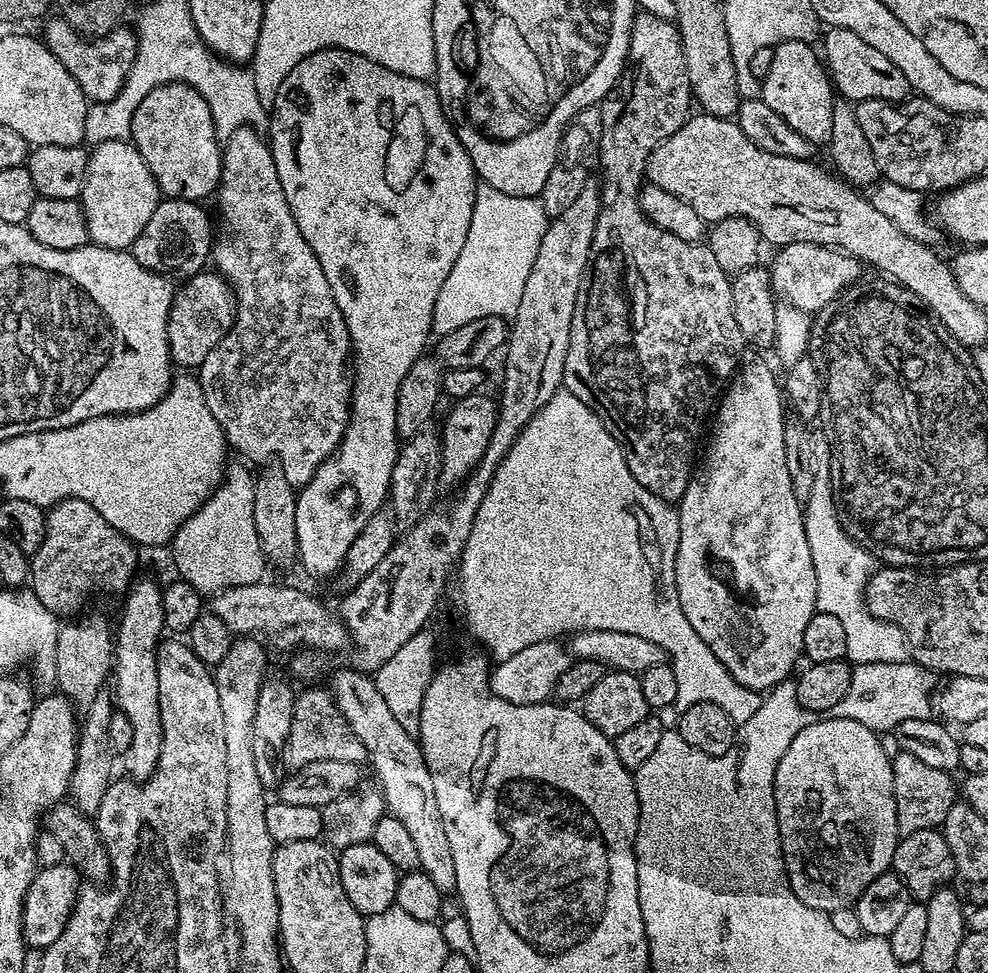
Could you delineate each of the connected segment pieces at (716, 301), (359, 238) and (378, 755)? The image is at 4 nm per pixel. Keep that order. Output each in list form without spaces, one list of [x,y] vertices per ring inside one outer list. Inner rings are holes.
[[[641,11],[637,15],[636,19],[632,21],[632,33],[628,43],[628,58],[624,61],[624,71],[620,73],[616,79],[616,84],[605,94],[598,107],[602,114],[602,138],[600,139],[598,168],[604,171],[604,180],[599,181],[600,209],[598,210],[598,220],[594,226],[594,238],[590,242],[586,270],[582,274],[582,286],[578,290],[578,302],[574,306],[570,346],[566,350],[563,387],[570,394],[574,394],[574,398],[586,402],[586,406],[590,406],[590,410],[594,410],[594,414],[602,422],[602,426],[606,426],[606,430],[610,430],[613,441],[619,444],[624,452],[626,466],[630,466],[630,474],[634,474],[634,478],[638,478],[638,482],[642,482],[642,486],[646,486],[646,490],[650,490],[650,494],[669,502],[678,502],[686,494],[686,486],[692,481],[694,475],[694,461],[697,459],[696,443],[700,440],[704,419],[707,418],[708,411],[710,411],[710,416],[722,389],[733,379],[734,373],[741,367],[740,355],[746,351],[746,345],[742,338],[742,330],[738,326],[738,322],[734,320],[732,282],[729,273],[724,272],[722,266],[718,266],[718,262],[715,260],[714,254],[708,249],[707,243],[682,242],[682,238],[677,238],[668,230],[654,226],[654,222],[650,222],[650,218],[646,218],[640,205],[640,190],[646,180],[650,154],[663,140],[670,138],[670,134],[674,134],[687,122],[694,108],[690,74],[686,74],[686,54],[682,54],[680,29],[673,21],[658,18],[646,11]]]
[[[323,48],[306,57],[278,86],[278,94],[274,98],[274,106],[270,109],[267,131],[270,135],[270,147],[274,166],[278,166],[278,179],[282,181],[282,191],[286,194],[286,202],[290,202],[290,214],[294,214],[294,222],[298,222],[298,230],[302,230],[302,238],[314,250],[318,263],[322,266],[322,274],[326,274],[326,282],[330,282],[330,290],[334,294],[334,302],[338,302],[338,310],[342,310],[342,318],[346,322],[348,337],[352,343],[350,349],[350,379],[352,381],[352,402],[348,428],[336,451],[318,466],[314,478],[303,485],[296,494],[294,510],[294,530],[296,531],[296,556],[300,564],[312,576],[332,576],[344,567],[344,559],[354,546],[354,538],[362,534],[366,522],[374,518],[376,512],[385,507],[390,490],[390,478],[394,474],[394,462],[398,451],[396,434],[396,399],[402,386],[402,378],[414,366],[416,359],[425,355],[428,336],[433,335],[432,319],[434,318],[434,302],[438,302],[438,290],[442,290],[442,282],[454,270],[454,262],[458,262],[458,254],[462,254],[462,245],[466,243],[466,230],[470,230],[470,218],[474,214],[476,186],[478,177],[470,154],[462,146],[452,124],[444,114],[444,107],[435,87],[429,81],[410,78],[406,74],[398,74],[394,70],[386,70],[386,66],[378,66],[378,62],[370,62],[362,54],[354,54],[341,48]]]
[[[344,668],[333,674],[330,691],[350,730],[354,730],[362,742],[367,763],[372,763],[372,768],[376,771],[375,783],[379,791],[384,793],[387,811],[398,818],[398,822],[406,825],[406,830],[415,843],[419,871],[427,874],[441,894],[455,893],[454,854],[450,850],[450,841],[446,839],[446,829],[442,827],[442,813],[438,810],[438,798],[434,795],[434,782],[430,778],[430,770],[424,761],[417,737],[402,730],[402,725],[395,720],[394,714],[390,714],[371,675]]]

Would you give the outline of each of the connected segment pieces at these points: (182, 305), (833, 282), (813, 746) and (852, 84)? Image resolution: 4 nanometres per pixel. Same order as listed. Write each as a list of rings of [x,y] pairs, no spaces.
[[[205,270],[187,277],[175,289],[168,315],[168,345],[173,365],[184,370],[199,369],[200,363],[218,346],[220,339],[231,330],[236,320],[236,296],[227,280],[215,270]]]
[[[790,242],[779,249],[776,261],[770,264],[772,273],[772,290],[777,297],[785,296],[787,303],[794,308],[800,308],[803,312],[815,314],[821,308],[826,307],[831,300],[837,299],[841,292],[847,292],[853,284],[861,279],[861,261],[849,252],[841,252],[839,248],[828,248],[824,244],[814,242]]]
[[[817,718],[812,724],[806,725],[790,742],[790,750],[782,754],[782,762],[778,762],[778,770],[774,778],[774,802],[776,803],[776,821],[778,822],[778,834],[782,842],[782,854],[784,865],[788,871],[788,881],[792,887],[792,893],[806,906],[814,906],[814,910],[832,913],[834,910],[851,908],[856,899],[878,878],[883,872],[889,871],[894,858],[894,850],[900,844],[901,831],[898,826],[898,810],[896,809],[896,795],[894,794],[894,774],[892,773],[892,756],[884,749],[884,744],[877,733],[872,732],[862,722],[854,722],[850,718]]]
[[[828,28],[823,33],[823,40],[822,59],[827,67],[833,89],[843,99],[849,102],[885,100],[891,104],[909,99],[910,89],[906,82],[906,74],[902,74],[902,70],[898,70],[898,66],[894,66],[890,58],[884,57],[879,50],[874,50],[874,46],[862,42],[858,34],[845,28]]]

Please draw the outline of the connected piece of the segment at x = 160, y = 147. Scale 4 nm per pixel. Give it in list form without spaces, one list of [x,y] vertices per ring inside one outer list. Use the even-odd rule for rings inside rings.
[[[167,84],[150,90],[138,102],[138,110],[134,110],[131,143],[142,154],[146,166],[150,166],[150,174],[154,174],[165,197],[204,202],[211,192],[213,195],[219,189],[222,144],[216,139],[218,133],[206,98],[185,84]]]

